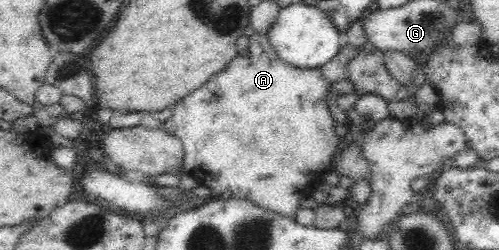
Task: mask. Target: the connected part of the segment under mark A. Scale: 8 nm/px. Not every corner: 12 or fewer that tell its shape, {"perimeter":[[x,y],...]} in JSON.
{"perimeter":[[266,34],[174,105],[181,173],[294,218],[333,84]]}

